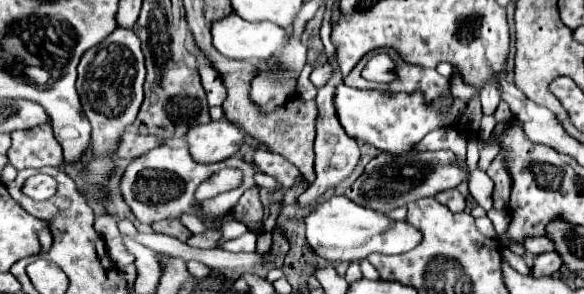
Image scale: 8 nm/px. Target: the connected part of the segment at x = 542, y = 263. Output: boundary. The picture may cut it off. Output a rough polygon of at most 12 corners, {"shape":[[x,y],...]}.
{"shape":[[555,251],[534,257],[532,275],[554,275],[562,267]]}

